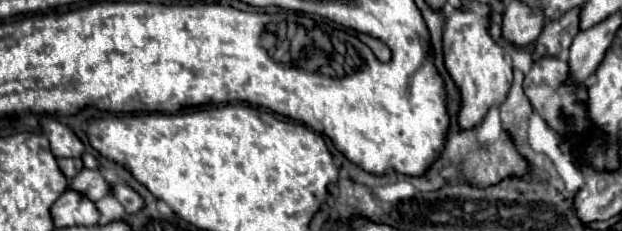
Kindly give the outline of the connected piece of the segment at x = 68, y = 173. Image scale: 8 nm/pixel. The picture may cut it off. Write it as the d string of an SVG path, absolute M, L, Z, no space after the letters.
M58 158L56 162L58 162L58 168L62 170L62 174L64 174L68 180L74 178L74 176L84 168L78 158Z

